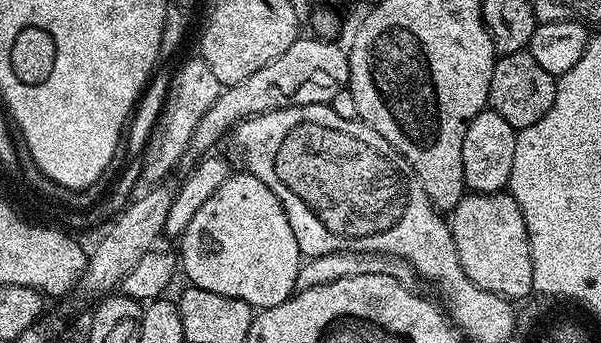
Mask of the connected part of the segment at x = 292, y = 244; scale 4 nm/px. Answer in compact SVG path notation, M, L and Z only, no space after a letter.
M239 172L229 175L226 183L222 183L222 187L218 187L218 191L214 191L202 207L198 207L194 219L190 219L190 227L186 227L184 234L178 238L178 265L195 288L214 291L214 295L226 295L230 299L242 299L253 310L259 311L274 307L297 292L296 280L302 254L278 195L274 195L274 191L270 191L270 187L266 187L266 183L254 174Z

